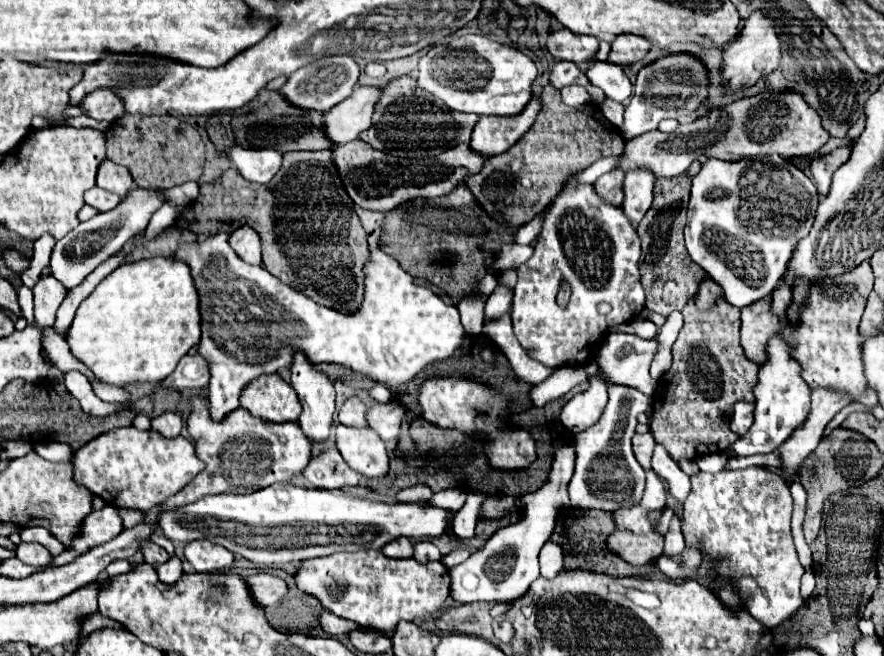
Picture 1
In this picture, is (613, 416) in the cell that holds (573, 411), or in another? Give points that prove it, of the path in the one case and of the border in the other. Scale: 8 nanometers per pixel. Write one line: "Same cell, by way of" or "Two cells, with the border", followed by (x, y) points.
Two cells, with the border (575, 433), (580, 433), (583, 429), (595, 424), (606, 409), (608, 399), (607, 388), (602, 380), (596, 376), (596, 372), (600, 369)

